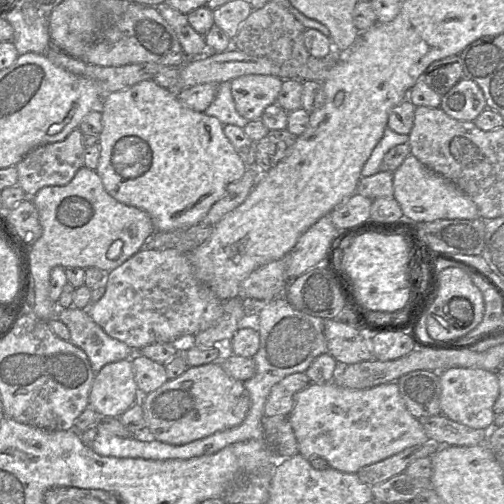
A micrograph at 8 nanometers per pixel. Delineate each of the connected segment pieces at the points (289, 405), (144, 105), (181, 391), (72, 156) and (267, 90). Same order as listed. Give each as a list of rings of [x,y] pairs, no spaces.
[[[298,372],[286,376],[275,384],[264,407],[265,417],[288,416],[294,406],[294,396],[311,383],[307,374]]]
[[[153,80],[107,95],[102,103],[102,125],[96,173],[114,199],[148,213],[156,232],[184,230],[201,222],[228,186],[239,181],[247,169],[217,118],[186,107],[176,93]]]
[[[220,362],[188,367],[179,377],[140,399],[147,435],[155,440],[184,445],[216,432],[238,426],[250,409],[250,397],[244,383],[230,377]]]
[[[77,128],[63,141],[40,146],[29,152],[16,165],[18,172],[16,186],[22,188],[27,197],[33,197],[43,187],[67,185],[84,166],[84,157],[83,133]]]
[[[250,74],[231,81],[237,112],[248,121],[261,119],[264,111],[276,105],[283,80],[271,75]]]

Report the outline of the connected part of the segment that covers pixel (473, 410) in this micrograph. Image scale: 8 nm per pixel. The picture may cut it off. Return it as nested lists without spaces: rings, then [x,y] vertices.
[[[455,367],[440,371],[439,379],[441,414],[474,429],[493,428],[493,406],[499,395],[498,377],[495,371]]]

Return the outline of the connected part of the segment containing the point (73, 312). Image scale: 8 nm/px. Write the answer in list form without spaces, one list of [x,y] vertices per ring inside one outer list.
[[[58,308],[57,319],[69,329],[70,342],[86,353],[95,375],[105,365],[134,355],[131,347],[107,335],[92,320],[87,309]]]

